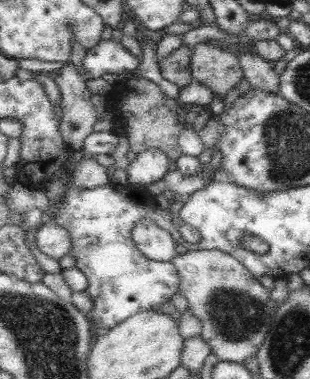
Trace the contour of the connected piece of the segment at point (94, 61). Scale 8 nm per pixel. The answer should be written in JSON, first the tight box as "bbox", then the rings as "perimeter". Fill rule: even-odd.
{"bbox":[82,38,140,80],"perimeter":[[[110,38],[88,49],[82,66],[86,70],[86,80],[102,79],[106,73],[128,79],[136,75],[140,60],[121,47],[119,40]]]}

